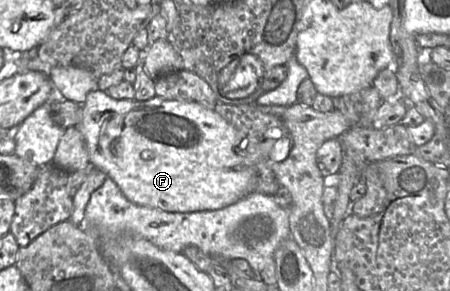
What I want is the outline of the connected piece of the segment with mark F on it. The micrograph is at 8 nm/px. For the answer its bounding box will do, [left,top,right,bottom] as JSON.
[74,90,258,213]

